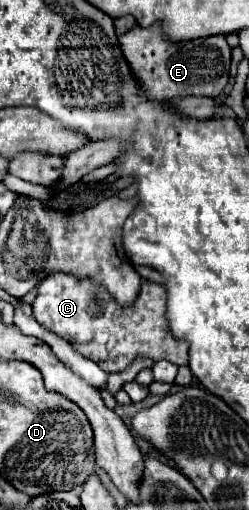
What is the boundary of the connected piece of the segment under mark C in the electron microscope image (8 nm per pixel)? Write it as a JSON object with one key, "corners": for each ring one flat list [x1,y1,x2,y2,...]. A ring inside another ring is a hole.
{"corners":[[52,273,40,283,32,309,40,325,70,341,76,351,98,363,106,373,124,371,136,357,188,365,188,343,174,339,168,329,166,289,160,283,142,279,134,305,124,309,102,285,80,281,80,277,72,277,72,273]]}

